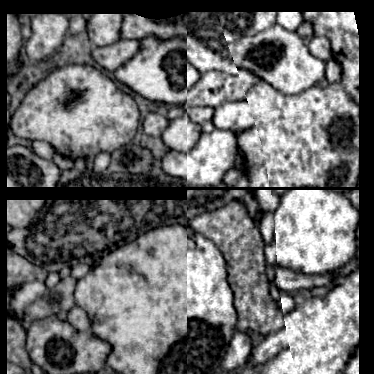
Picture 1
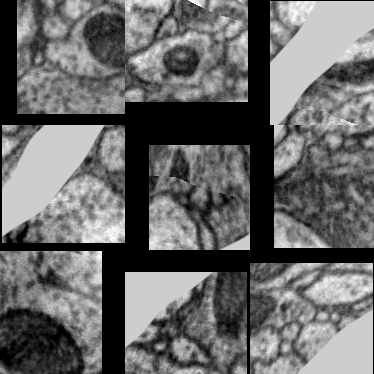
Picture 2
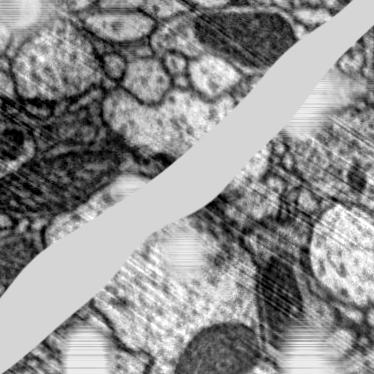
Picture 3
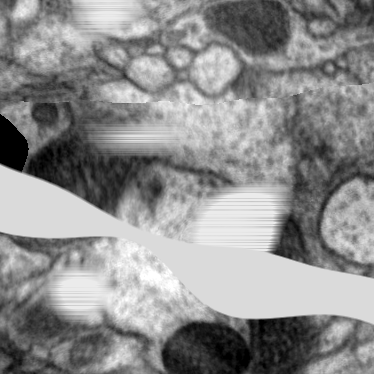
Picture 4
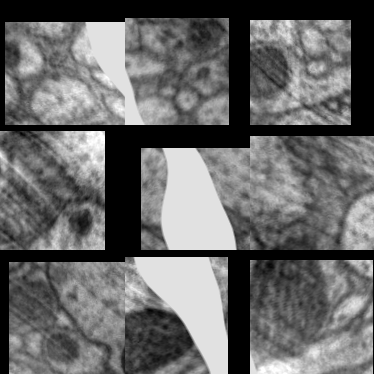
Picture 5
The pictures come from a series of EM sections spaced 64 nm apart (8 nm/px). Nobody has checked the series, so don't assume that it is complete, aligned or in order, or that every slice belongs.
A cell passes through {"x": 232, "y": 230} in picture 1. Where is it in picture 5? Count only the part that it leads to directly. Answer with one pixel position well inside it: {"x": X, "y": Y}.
{"x": 299, "y": 291}

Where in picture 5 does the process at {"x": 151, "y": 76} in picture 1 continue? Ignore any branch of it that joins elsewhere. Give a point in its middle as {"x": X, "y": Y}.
{"x": 132, "y": 66}

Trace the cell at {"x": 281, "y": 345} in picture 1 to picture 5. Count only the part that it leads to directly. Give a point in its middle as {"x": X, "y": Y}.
{"x": 354, "y": 306}

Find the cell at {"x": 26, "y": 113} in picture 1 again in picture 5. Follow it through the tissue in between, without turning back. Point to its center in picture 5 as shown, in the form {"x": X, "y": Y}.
{"x": 65, "y": 98}

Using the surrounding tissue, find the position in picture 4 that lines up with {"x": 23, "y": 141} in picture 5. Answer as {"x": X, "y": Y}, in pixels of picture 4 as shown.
{"x": 35, "y": 93}

